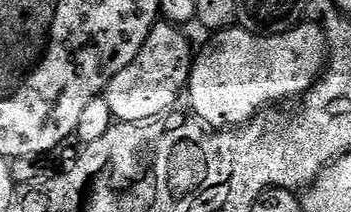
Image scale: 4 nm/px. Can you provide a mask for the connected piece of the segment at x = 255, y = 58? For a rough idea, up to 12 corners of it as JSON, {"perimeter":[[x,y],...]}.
{"perimeter":[[320,29],[219,30],[187,94],[213,130],[300,99],[320,79]]}

